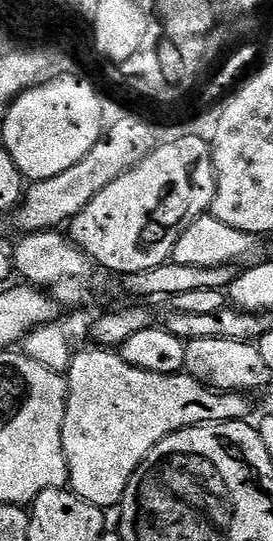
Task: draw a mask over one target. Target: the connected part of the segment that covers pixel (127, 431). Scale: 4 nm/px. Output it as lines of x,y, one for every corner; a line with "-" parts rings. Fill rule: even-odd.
90,346
84,352
76,351
71,367
65,373
67,381
67,409
63,419
63,449
67,459
67,479
70,491
85,502
104,510
122,505
129,478
141,462
169,434
196,424
224,424
230,420
247,420
251,404
242,392
217,392
186,374
166,376
137,370
119,357
118,351
102,346

